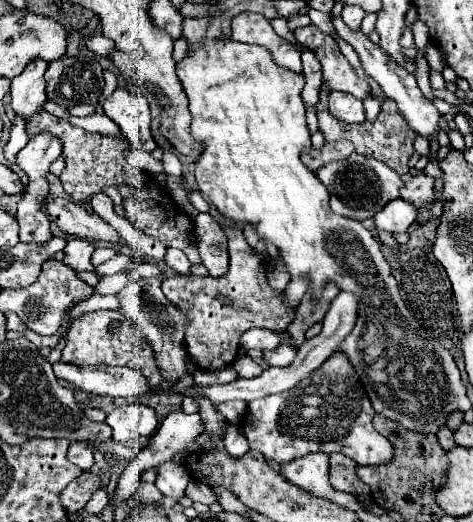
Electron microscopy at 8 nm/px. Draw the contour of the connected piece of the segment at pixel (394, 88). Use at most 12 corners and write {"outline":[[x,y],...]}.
{"outline":[[334,18],[338,36],[358,52],[366,74],[398,104],[410,128],[438,136],[442,114],[416,78],[360,30]]}

